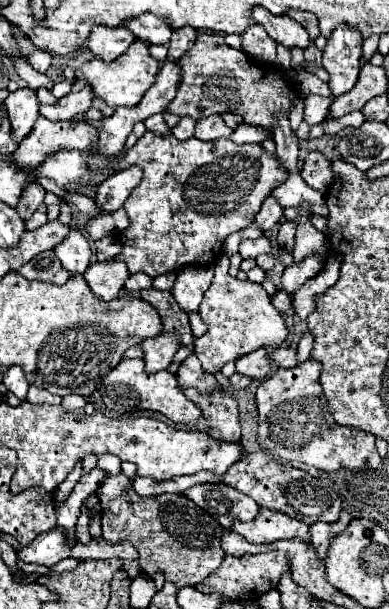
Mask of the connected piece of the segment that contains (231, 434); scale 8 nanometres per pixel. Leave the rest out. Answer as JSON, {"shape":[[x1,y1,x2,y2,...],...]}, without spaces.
{"shape":[[186,388,184,394,196,402,202,410,202,416,206,418,206,424,210,426,210,436,234,442,240,440,240,420,238,420,238,400,236,396,218,390,210,394,200,394,194,388]]}

